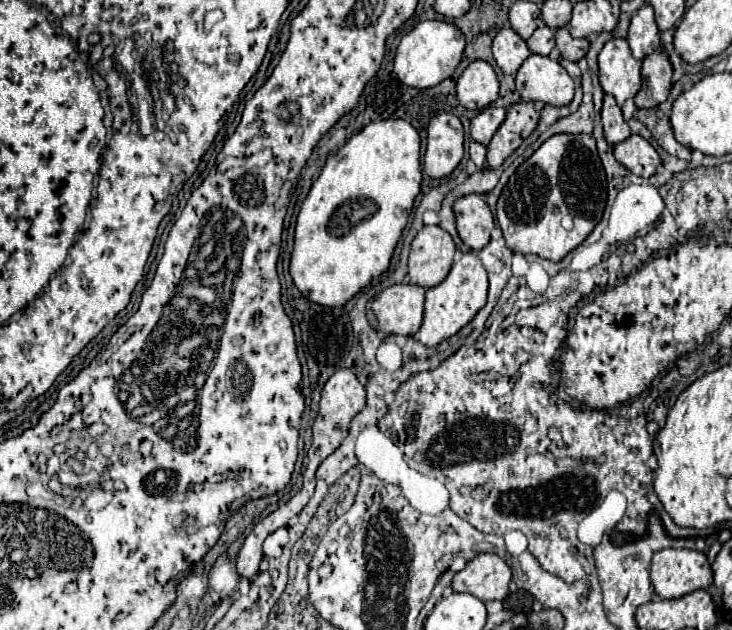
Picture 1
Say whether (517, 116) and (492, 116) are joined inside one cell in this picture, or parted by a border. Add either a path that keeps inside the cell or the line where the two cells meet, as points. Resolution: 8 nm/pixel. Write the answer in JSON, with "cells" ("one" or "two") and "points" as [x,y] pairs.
{"cells":"two","points":[[487,146],[500,128],[500,125],[505,121],[507,110]]}

